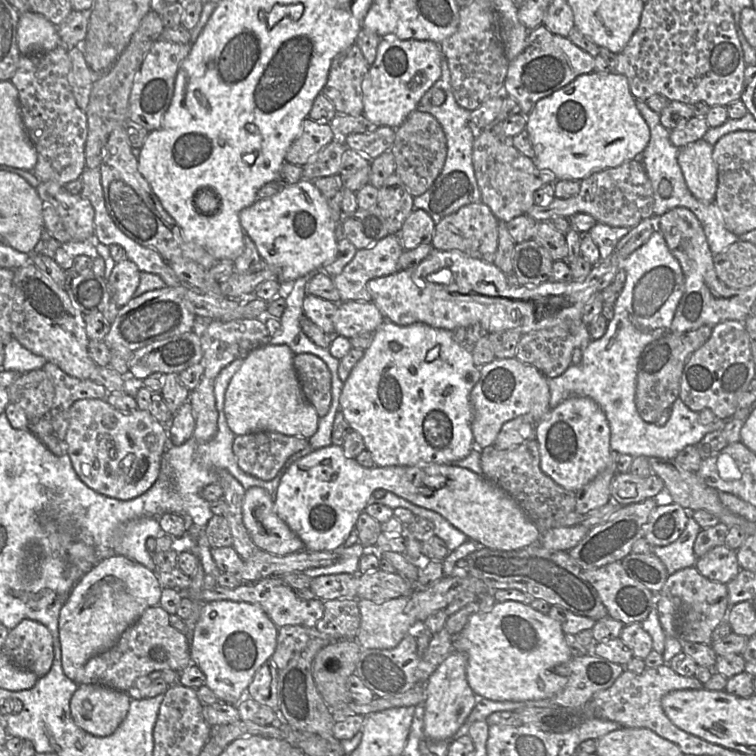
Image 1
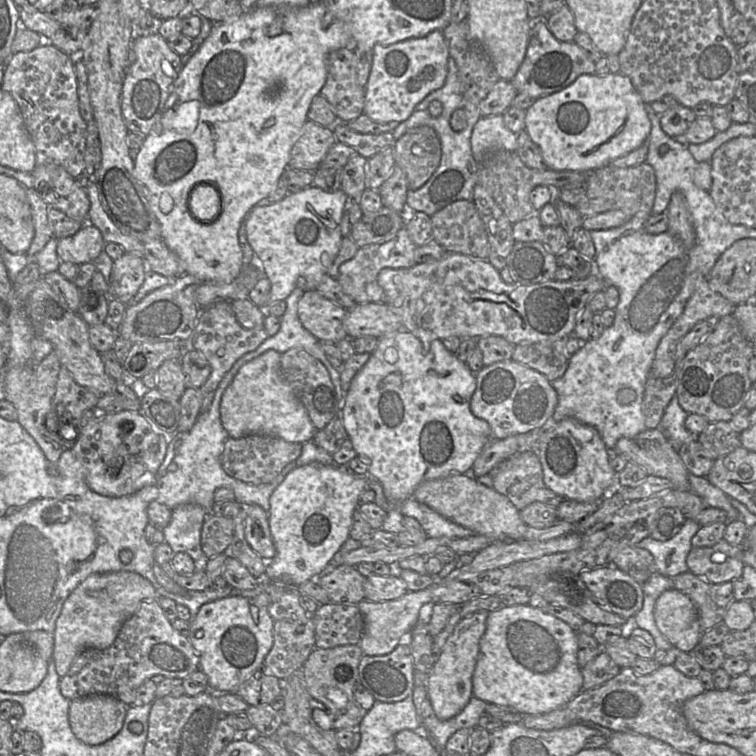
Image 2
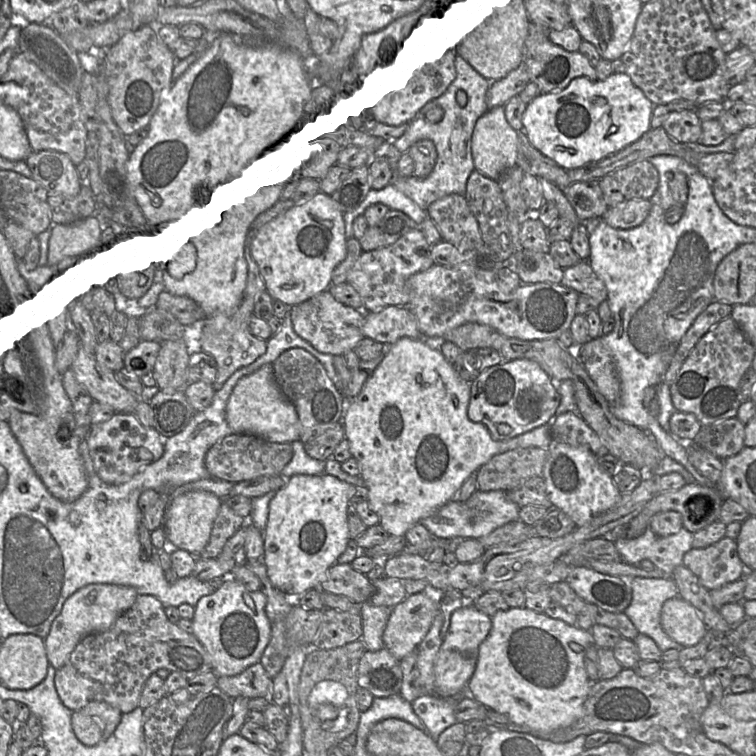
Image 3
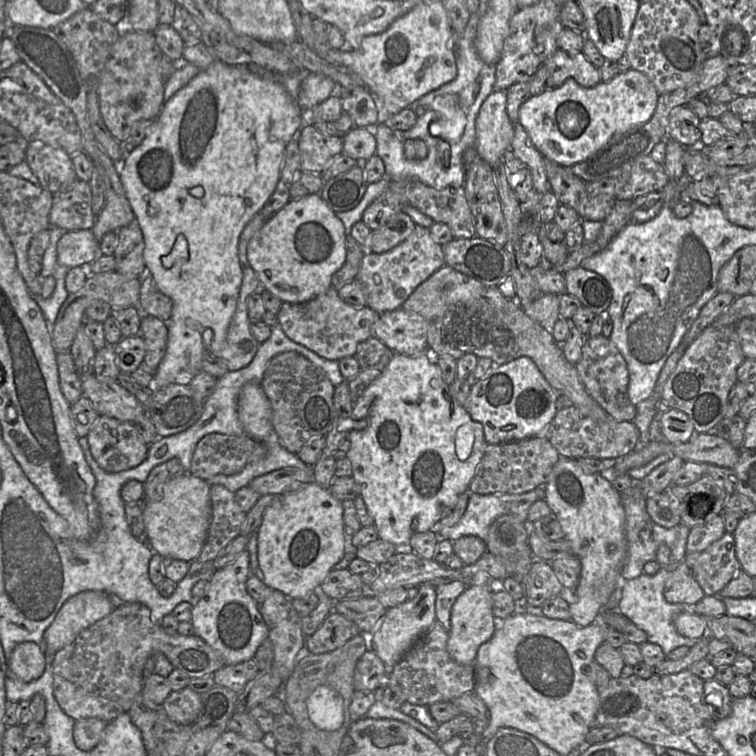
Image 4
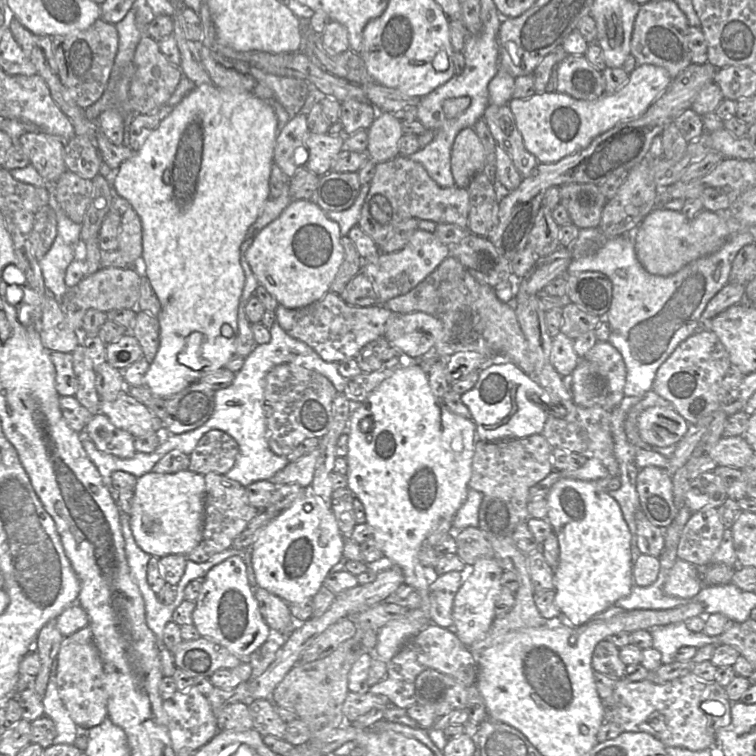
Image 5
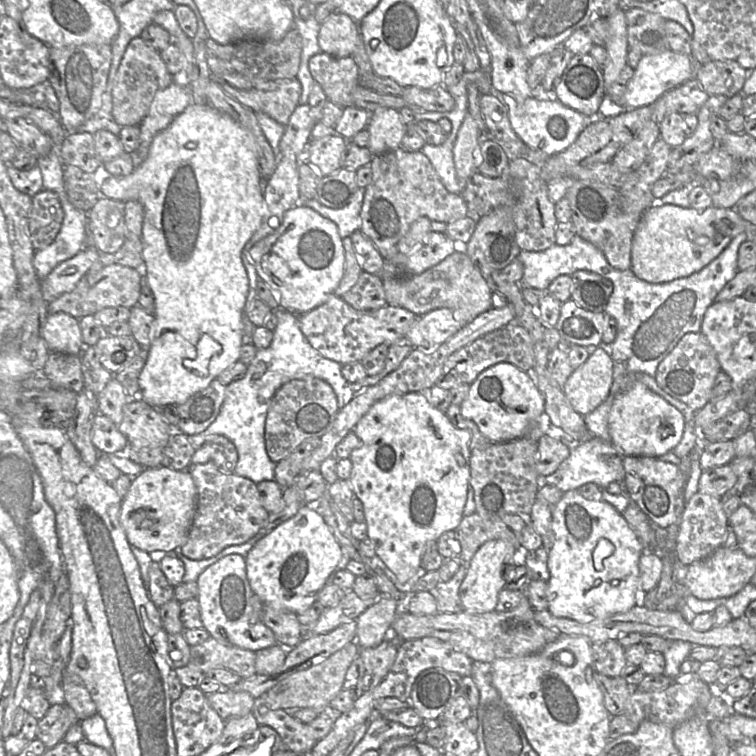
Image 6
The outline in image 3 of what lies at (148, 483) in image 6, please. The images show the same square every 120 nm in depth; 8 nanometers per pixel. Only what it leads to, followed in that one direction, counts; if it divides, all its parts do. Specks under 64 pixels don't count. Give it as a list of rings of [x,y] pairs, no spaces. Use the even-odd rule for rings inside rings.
[[[201,490],[189,491],[173,497],[167,505],[161,527],[170,546],[186,550],[191,555],[196,556],[196,562],[209,541],[221,501],[222,499],[215,494]]]

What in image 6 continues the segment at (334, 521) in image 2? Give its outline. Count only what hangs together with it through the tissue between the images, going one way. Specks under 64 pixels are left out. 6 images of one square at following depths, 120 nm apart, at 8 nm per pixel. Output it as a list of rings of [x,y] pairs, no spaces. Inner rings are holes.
[[[316,502],[307,503],[292,518],[278,525],[268,535],[261,538],[246,556],[246,574],[251,590],[264,605],[275,609],[289,610],[300,614],[307,610],[318,598],[318,593],[335,571],[343,552],[331,529],[323,517],[312,507]]]

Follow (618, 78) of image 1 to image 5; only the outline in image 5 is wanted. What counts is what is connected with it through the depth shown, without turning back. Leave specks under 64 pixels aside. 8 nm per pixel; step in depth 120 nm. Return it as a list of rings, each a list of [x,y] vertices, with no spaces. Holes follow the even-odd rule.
[[[640,64],[629,73],[627,81],[618,91],[611,94],[604,93],[592,101],[579,100],[568,94],[553,91],[535,93],[529,98],[512,98],[507,105],[513,113],[517,129],[523,138],[527,151],[533,154],[539,163],[552,163],[586,148],[595,137],[611,129],[618,122],[640,117],[664,92],[671,81],[672,78],[663,67],[653,64]]]

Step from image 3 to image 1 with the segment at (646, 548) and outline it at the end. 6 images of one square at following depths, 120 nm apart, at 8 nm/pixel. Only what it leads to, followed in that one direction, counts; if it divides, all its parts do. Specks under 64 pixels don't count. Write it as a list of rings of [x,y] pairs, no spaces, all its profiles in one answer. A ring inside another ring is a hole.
[[[690,514],[684,532],[676,541],[667,546],[652,546],[652,552],[663,562],[669,575],[695,566],[698,557],[694,553],[694,543],[700,531],[700,525]]]

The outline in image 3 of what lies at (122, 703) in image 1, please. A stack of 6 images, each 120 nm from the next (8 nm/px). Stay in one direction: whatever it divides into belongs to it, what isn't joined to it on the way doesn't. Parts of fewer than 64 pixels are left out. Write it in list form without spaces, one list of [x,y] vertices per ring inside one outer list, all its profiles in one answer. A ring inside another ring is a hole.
[[[92,701],[72,713],[72,729],[85,746],[107,740],[121,721],[122,712],[107,702]]]

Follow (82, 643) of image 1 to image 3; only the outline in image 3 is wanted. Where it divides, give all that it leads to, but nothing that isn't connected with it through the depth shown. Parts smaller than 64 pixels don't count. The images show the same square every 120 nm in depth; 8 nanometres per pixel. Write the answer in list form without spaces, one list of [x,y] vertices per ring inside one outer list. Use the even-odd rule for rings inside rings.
[[[104,583],[86,585],[69,596],[44,639],[49,663],[55,669],[63,667],[84,636],[108,630],[116,619],[133,605],[137,596],[138,593],[132,586]]]

